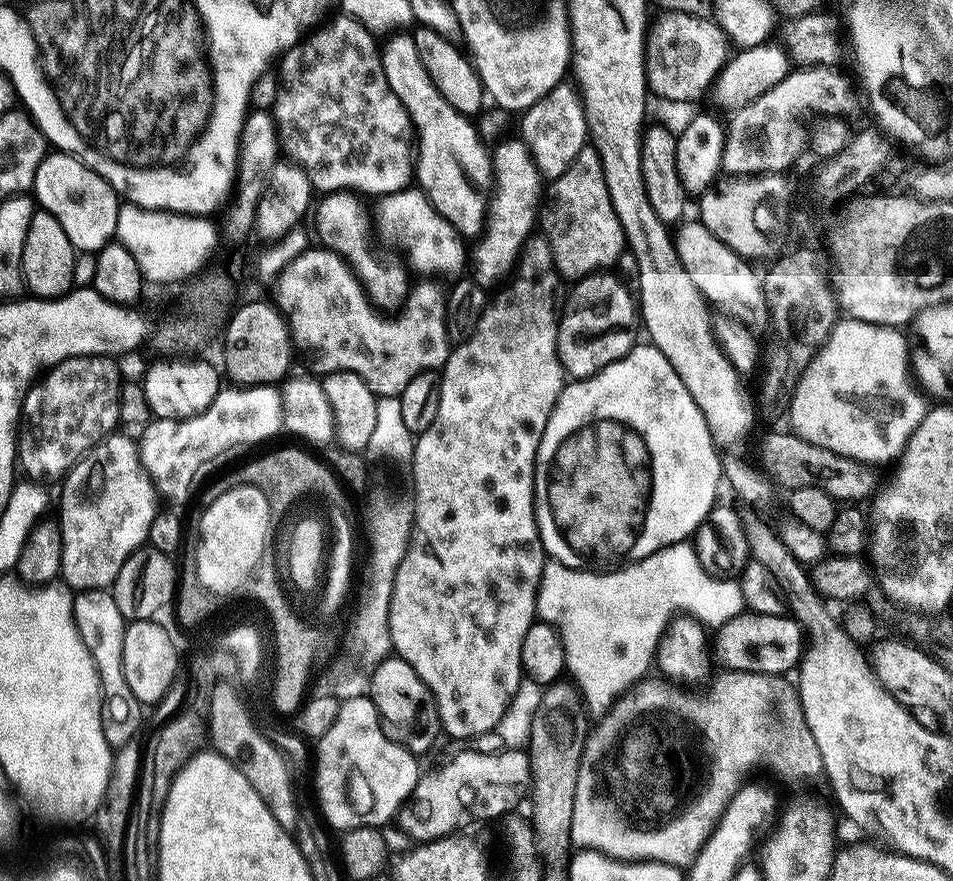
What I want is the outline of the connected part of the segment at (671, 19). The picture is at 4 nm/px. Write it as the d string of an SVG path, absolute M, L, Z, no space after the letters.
M664 12L663 14L660 14L660 17L657 18L656 25L654 24L655 20L646 36L646 75L648 78L648 87L650 89L651 95L653 97L661 96L661 98L664 100L677 100L677 102L680 104L686 103L687 100L698 99L699 96L707 90L707 88L709 91L709 89L713 87L715 80L719 77L719 73L722 69L724 69L724 65L730 58L730 51L728 52L728 48L730 49L730 41L728 37L715 21L712 21L708 18L682 14L681 12Z

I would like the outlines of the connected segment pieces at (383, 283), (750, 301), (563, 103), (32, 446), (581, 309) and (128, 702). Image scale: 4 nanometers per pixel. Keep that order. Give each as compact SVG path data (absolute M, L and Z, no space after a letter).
M350 191L330 192L321 195L314 208L314 216L316 212L316 236L320 239L317 241L327 248L328 251L337 252L348 263L348 267L355 272L356 279L364 287L364 293L368 295L369 300L372 301L377 309L388 310L384 308L392 307L392 309L395 309L403 303L405 297L409 294L410 279L408 280L408 276L410 277L410 272L403 263L400 265L396 260L383 260L378 253L372 252L369 247L372 242L372 224L368 221L368 212L364 209L364 204L360 200L363 199L357 193Z
M699 220L687 222L681 225L682 240L677 241L676 252L694 286L713 307L720 307L723 315L756 328L762 322L765 323L767 308L759 273L756 274L743 257L729 250L724 243L718 242Z
M561 82L554 90L546 93L534 106L530 106L519 117L520 132L528 152L536 163L545 181L557 180L564 171L578 158L578 150L582 150L589 139L588 120L584 117L584 102L581 94L568 82Z
M75 356L69 360L62 361L61 364L55 364L53 368L49 368L43 379L28 389L28 393L24 396L23 419L21 419L18 425L18 464L22 469L23 475L29 481L46 482L44 480L56 479L56 481L59 481L67 476L68 471L79 462L82 456L86 455L95 444L100 443L105 436L109 435L119 425L116 423L120 420L120 372L116 369L116 363L115 359L104 356Z
M597 270L571 285L568 301L563 301L559 313L558 358L572 380L586 380L601 372L636 347L638 337L638 300L632 292L608 270Z
M108 590L81 591L72 601L72 618L76 623L77 634L96 663L96 673L100 676L102 693L100 717L104 737L117 745L130 742L130 738L141 730L139 722L132 720L134 701L130 686L126 686L126 678L122 670L122 642L126 621L118 610L118 602L114 602L112 593Z

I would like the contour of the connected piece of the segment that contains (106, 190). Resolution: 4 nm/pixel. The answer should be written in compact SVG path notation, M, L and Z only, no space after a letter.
M59 150L45 155L43 162L38 166L34 200L43 211L58 218L58 226L66 230L66 238L70 238L77 253L95 254L107 244L113 243L118 228L118 214L122 207L121 197L77 156Z

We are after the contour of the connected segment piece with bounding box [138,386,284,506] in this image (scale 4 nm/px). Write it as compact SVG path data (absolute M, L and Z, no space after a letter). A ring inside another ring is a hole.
M224 386L224 387L221 387L220 393L218 393L217 396L214 398L214 402L210 402L210 406L206 410L202 410L199 414L197 414L197 416L191 416L190 417L190 424L186 423L186 426L184 426L184 428L180 428L180 430L178 430L178 434L176 434L176 436L164 436L164 420L153 419L151 421L151 424L146 428L146 430L144 432L144 437L142 437L142 438L139 437L139 440L138 440L138 443L139 443L139 446L140 446L140 460L143 461L144 469L148 471L148 476L149 476L149 478L152 479L152 484L153 484L154 487L156 487L157 493L159 493L159 495L161 497L163 497L163 499L164 499L164 496L165 496L165 498L168 499L170 503L172 503L172 504L169 504L169 505L176 506L176 503L178 503L179 500L182 499L183 496L186 495L187 492L191 490L192 479L194 479L195 476L199 474L200 468L206 467L207 464L211 462L211 460L218 459L219 456L223 454L223 452L228 454L228 453L231 453L233 451L232 447L230 446L230 442L239 442L239 444L241 446L247 446L247 444L260 444L260 443L263 442L263 440L270 439L271 436L274 435L276 431L279 433L281 431L281 429L283 429L283 426L284 426L284 404L280 400L279 391L277 391L277 389L275 387L272 387L272 386ZM156 434L158 434L158 436L160 436L160 440L158 440L158 444L160 444L160 442L162 442L162 448L164 448L164 450L156 450Z

